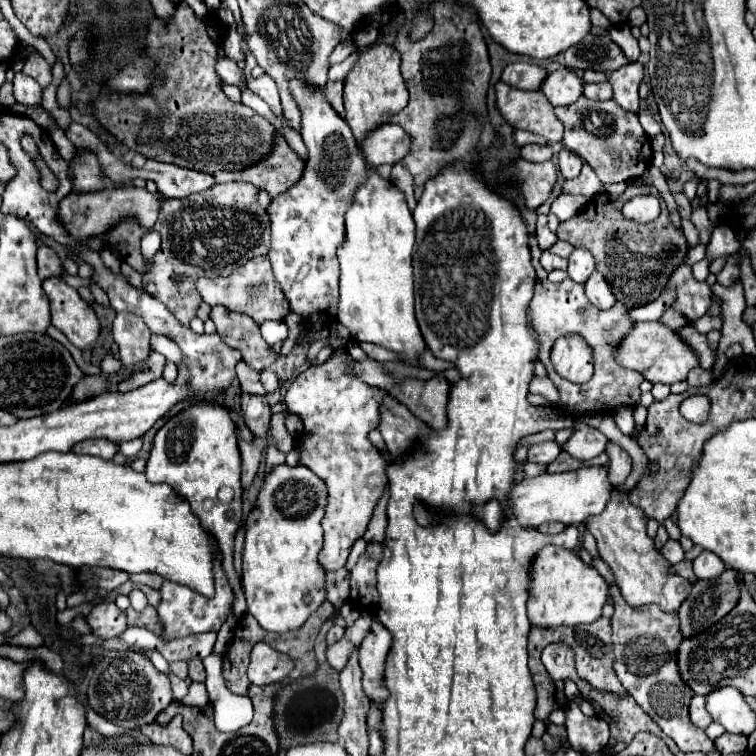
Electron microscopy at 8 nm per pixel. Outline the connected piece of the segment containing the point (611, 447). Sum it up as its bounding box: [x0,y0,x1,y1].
[606,443,632,487]

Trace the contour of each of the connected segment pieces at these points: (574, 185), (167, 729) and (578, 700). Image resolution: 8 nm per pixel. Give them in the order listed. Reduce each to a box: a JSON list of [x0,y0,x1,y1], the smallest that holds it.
[[562,163,602,197],[142,717,192,755],[564,695,610,753]]

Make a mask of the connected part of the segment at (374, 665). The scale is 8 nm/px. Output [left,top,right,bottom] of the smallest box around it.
[358,621,392,711]

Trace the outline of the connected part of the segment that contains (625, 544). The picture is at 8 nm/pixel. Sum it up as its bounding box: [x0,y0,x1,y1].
[586,489,690,611]

